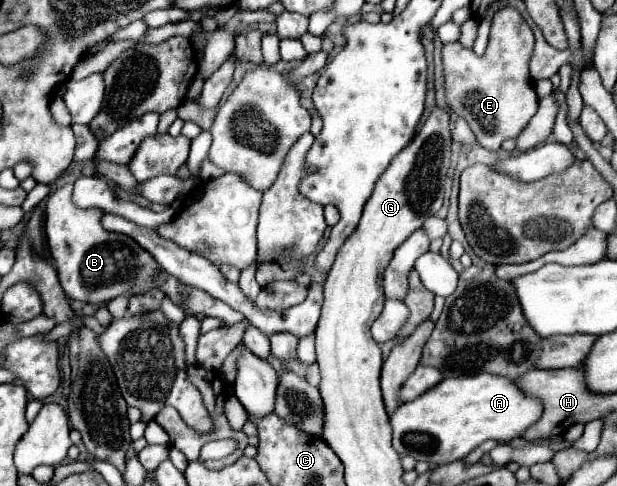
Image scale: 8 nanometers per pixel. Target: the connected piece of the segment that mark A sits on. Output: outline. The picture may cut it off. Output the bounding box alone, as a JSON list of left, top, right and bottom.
[391,373,543,465]

